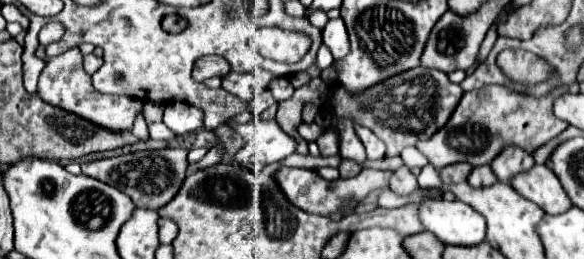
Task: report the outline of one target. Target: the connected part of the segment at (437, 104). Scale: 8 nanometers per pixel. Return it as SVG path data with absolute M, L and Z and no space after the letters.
M414 67L402 75L394 75L394 79L386 79L386 83L378 83L378 87L370 87L370 91L362 91L362 95L346 95L342 87L332 85L328 91L328 101L336 117L350 121L358 119L362 127L370 127L374 135L386 143L388 157L394 157L400 155L404 147L416 145L418 139L428 139L440 127L444 127L462 93L464 91L460 85L450 83L446 73L438 69Z

